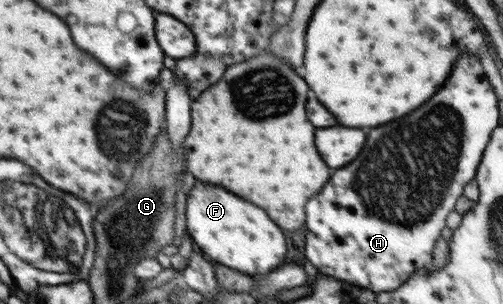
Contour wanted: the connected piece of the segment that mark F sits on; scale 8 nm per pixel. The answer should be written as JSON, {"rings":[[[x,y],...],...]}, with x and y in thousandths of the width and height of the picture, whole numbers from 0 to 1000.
{"rings":[[[390,595],[390,609],[378,628],[370,681],[374,714],[372,766],[386,786],[386,813],[427,862],[471,885],[495,908],[525,905],[541,885],[557,878],[569,845],[569,786],[557,747],[521,694],[517,681],[505,681],[501,668],[469,648],[465,635]]]}

